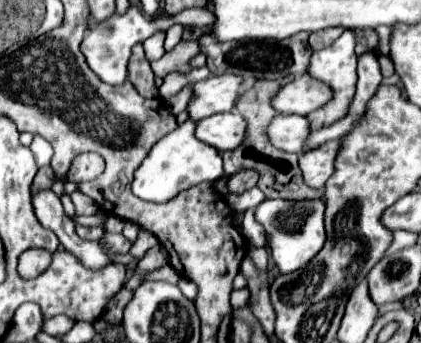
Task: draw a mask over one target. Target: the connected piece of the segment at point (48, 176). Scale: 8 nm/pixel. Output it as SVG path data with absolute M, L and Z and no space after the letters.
M46 165L46 167L40 167L38 169L38 173L36 173L36 177L34 177L34 183L32 183L32 191L36 193L40 193L40 191L48 191L48 189L52 189L52 183L54 181L60 181L60 177L54 173L54 169L50 167L50 165Z

